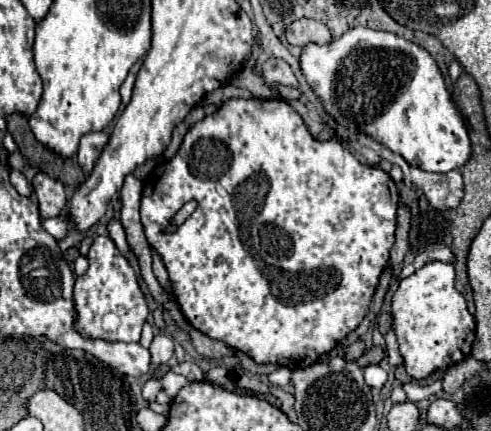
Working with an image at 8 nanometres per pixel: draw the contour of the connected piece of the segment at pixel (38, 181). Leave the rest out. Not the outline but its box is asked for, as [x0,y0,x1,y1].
[33,173,67,219]

